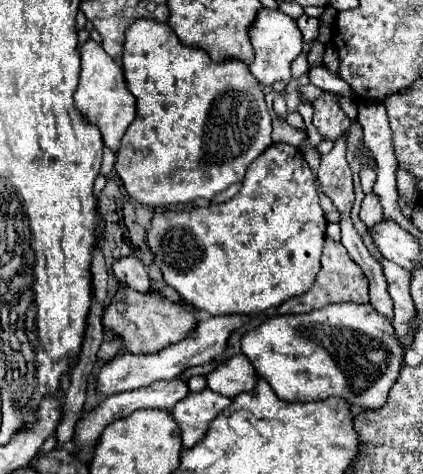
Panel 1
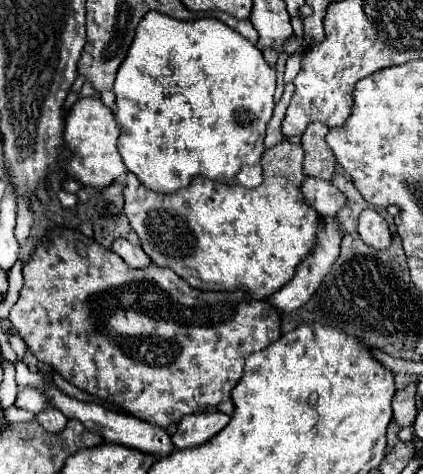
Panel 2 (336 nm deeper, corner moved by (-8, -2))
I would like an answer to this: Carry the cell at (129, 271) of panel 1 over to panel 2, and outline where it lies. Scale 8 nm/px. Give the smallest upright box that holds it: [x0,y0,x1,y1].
[112,238,150,268]

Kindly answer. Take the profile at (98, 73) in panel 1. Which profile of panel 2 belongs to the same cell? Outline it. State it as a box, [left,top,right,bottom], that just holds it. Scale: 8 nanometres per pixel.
[64,96,128,188]

